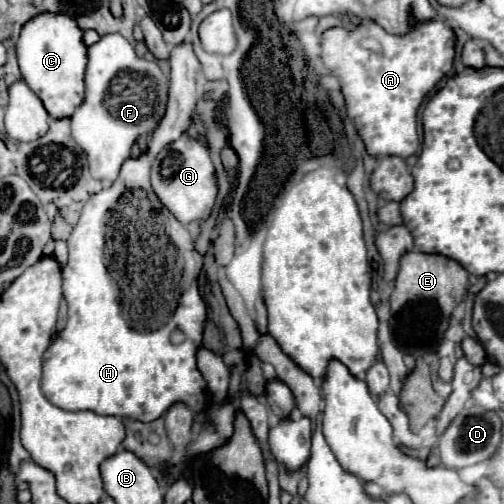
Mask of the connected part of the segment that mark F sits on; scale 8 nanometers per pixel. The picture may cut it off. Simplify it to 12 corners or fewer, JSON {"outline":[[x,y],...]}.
{"outline":[[121,34],[89,46],[71,132],[113,182],[169,78]]}

